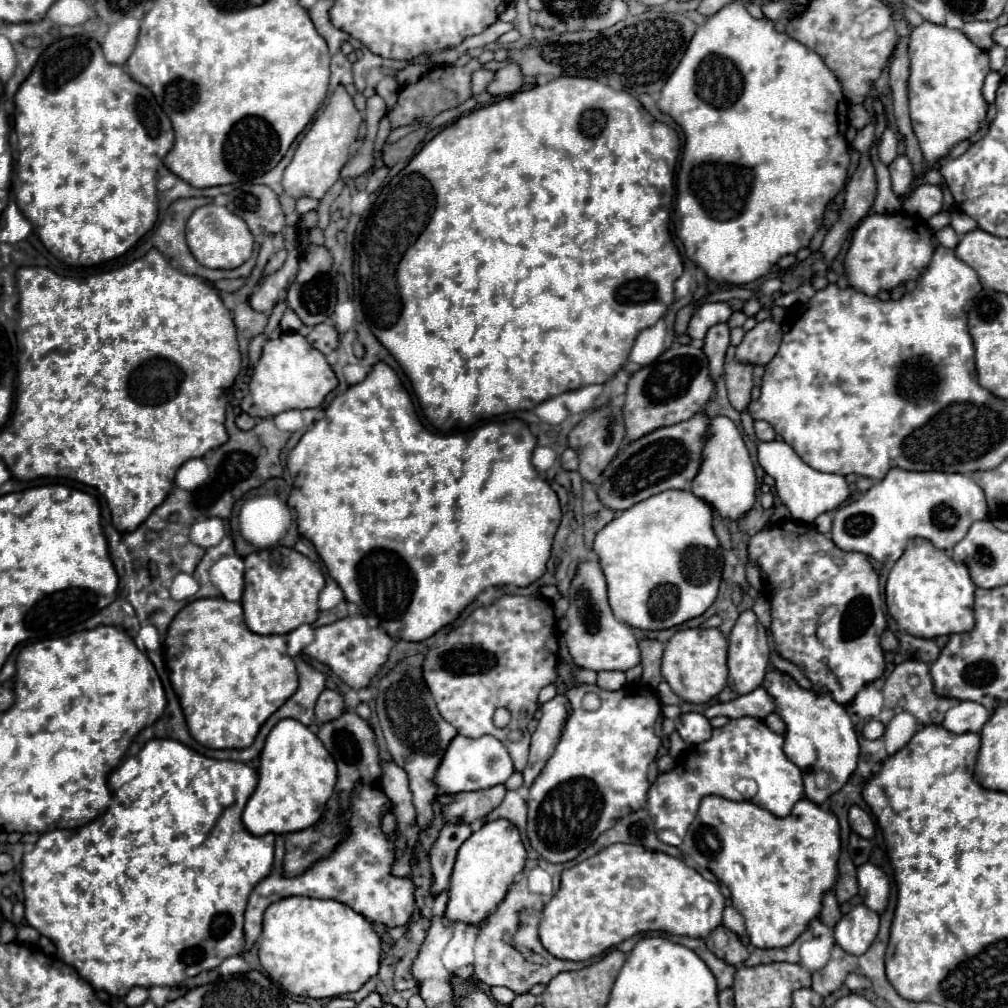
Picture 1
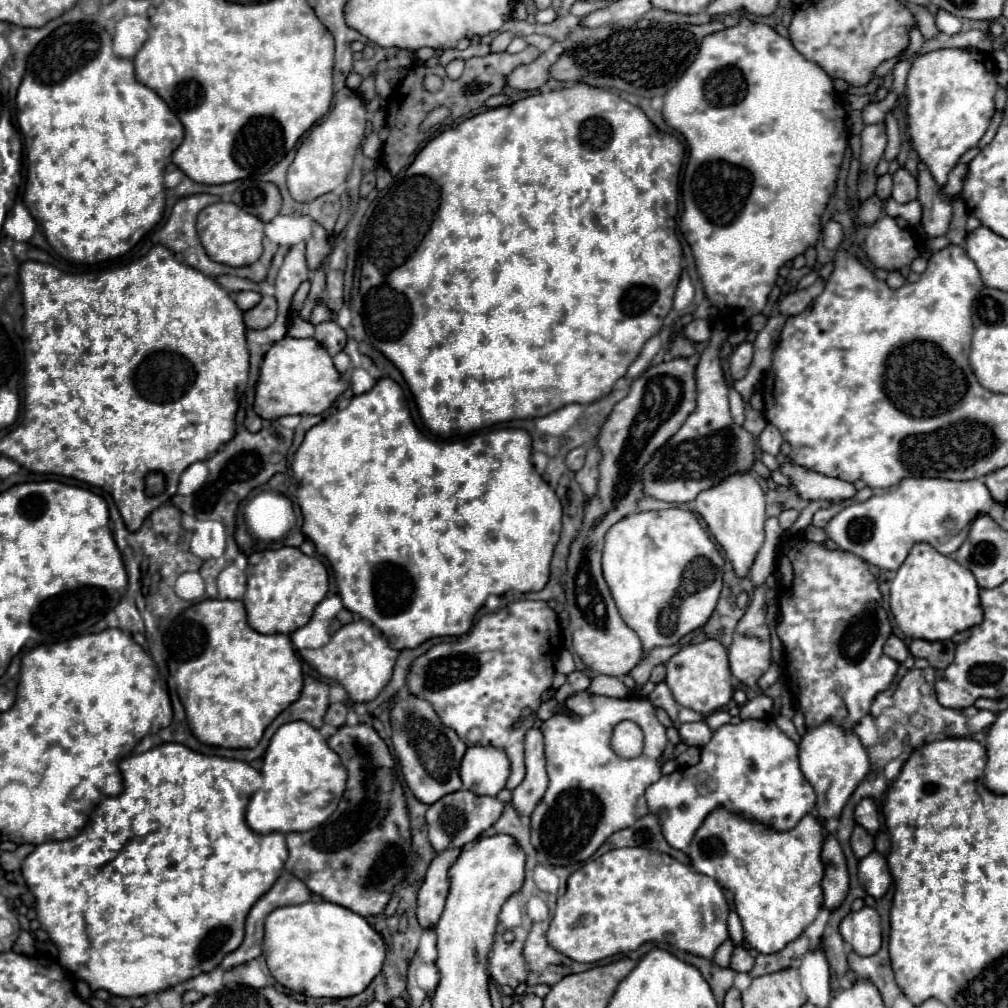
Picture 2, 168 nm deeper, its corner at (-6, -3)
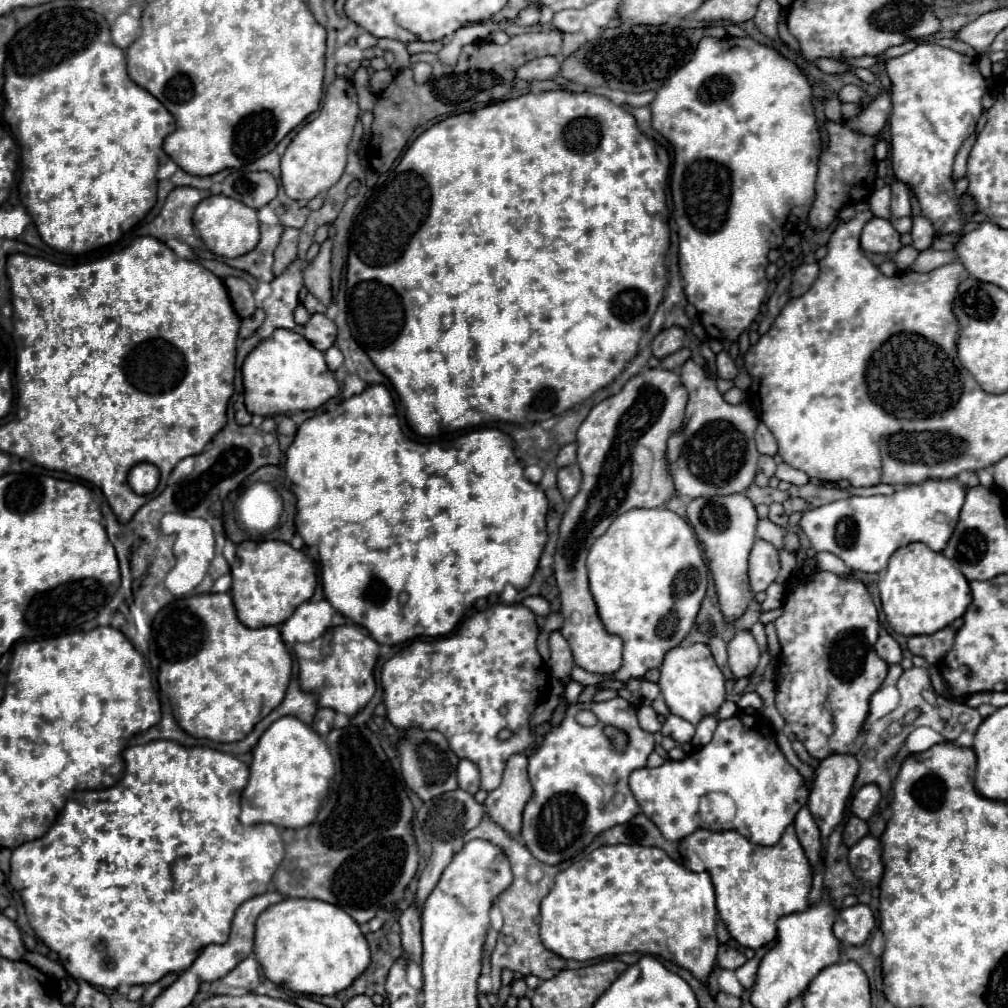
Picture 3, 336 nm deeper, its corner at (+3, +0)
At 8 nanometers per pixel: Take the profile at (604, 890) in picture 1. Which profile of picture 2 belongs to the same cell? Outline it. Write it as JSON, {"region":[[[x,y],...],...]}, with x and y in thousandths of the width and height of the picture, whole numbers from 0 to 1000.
{"region":[[[631,839],[605,843],[571,863],[563,871],[562,887],[554,891],[542,929],[548,940],[571,954],[593,954],[609,946],[621,946],[639,935],[663,935],[690,948],[708,950],[710,940],[722,933],[720,913],[722,895],[708,871],[687,863],[659,845]]]}

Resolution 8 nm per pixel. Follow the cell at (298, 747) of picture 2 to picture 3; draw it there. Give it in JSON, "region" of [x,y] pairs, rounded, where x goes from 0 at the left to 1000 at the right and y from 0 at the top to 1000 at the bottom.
{"region":[[[295,711],[275,713],[251,743],[247,777],[239,787],[239,816],[271,816],[275,820],[299,822],[313,814],[318,795],[332,769],[330,751],[322,735]]]}

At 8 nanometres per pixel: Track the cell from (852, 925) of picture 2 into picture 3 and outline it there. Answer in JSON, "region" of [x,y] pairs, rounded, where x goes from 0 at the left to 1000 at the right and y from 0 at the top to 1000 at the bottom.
{"region":[[[846,898],[840,902],[834,902],[830,908],[830,914],[826,918],[826,926],[832,934],[842,938],[856,938],[862,930],[862,926],[868,920],[868,910],[860,898]]]}

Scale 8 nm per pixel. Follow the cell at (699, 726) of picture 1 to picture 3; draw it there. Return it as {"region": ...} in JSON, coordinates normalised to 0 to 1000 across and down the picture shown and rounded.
{"region":[[[662,709],[660,717],[656,721],[656,727],[670,733],[672,737],[684,737],[689,729],[689,721],[672,709]]]}

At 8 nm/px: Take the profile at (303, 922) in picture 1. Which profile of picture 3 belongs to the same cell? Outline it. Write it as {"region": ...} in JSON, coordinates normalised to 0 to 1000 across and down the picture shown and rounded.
{"region":[[[281,892],[263,902],[253,918],[253,949],[267,973],[301,987],[332,987],[344,981],[368,953],[350,910],[314,892]]]}

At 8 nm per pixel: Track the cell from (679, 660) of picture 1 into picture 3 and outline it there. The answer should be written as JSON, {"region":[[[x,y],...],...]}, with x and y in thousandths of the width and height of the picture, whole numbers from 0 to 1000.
{"region":[[[697,638],[674,640],[660,650],[654,684],[664,705],[672,711],[680,711],[688,719],[691,719],[701,709],[709,709],[719,695],[719,672],[711,662],[703,642]]]}

